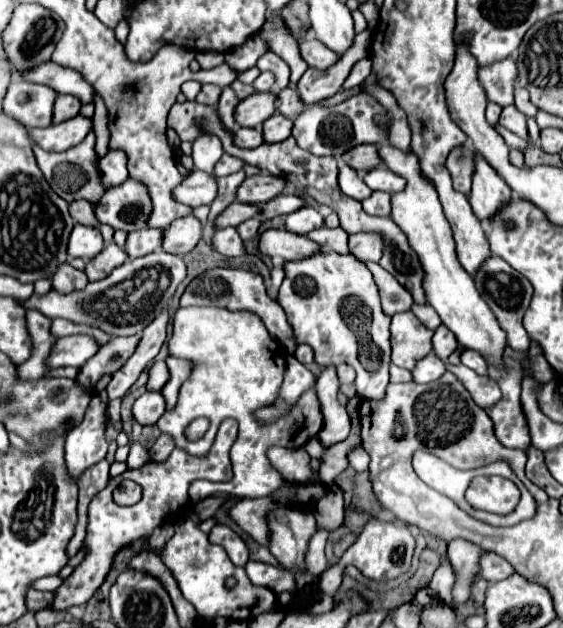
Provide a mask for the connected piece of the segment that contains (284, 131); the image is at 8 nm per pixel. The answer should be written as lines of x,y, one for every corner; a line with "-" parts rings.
277,113
271,119
267,119
267,123
263,123
263,137
267,143
277,143
287,139
291,135
291,129
293,129
293,121

